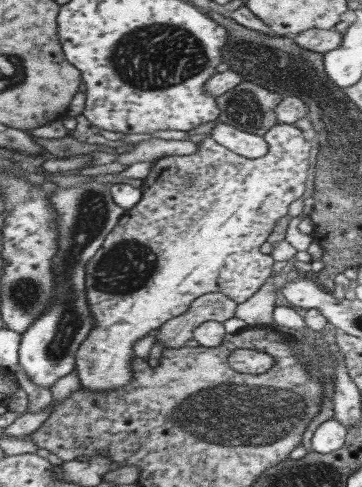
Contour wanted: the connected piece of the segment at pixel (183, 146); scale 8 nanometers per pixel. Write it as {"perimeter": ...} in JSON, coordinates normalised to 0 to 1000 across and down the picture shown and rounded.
{"perimeter":[[[420,283],[387,292],[345,314],[331,314],[323,329],[331,337],[354,337],[354,343],[376,335],[417,339],[431,324],[470,318],[530,318],[547,310],[547,296],[525,285],[514,287],[453,287]]]}

